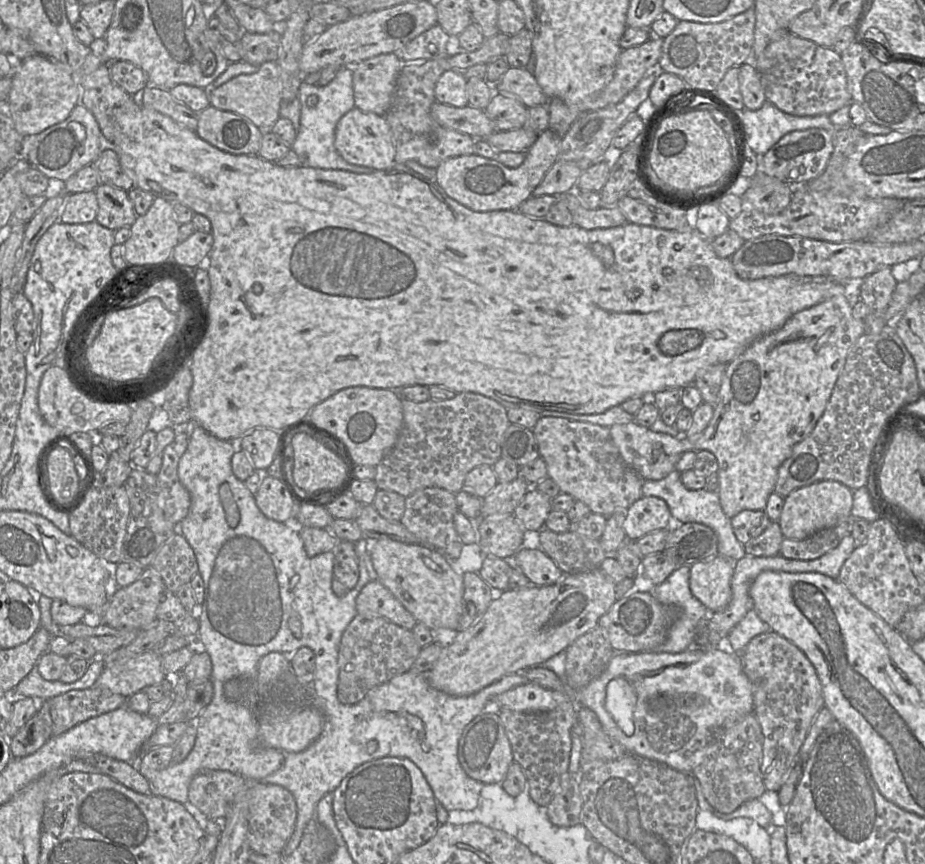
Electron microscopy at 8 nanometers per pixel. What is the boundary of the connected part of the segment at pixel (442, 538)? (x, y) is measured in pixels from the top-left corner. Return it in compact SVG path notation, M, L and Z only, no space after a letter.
M426 487L405 497L405 511L400 523L418 538L420 544L432 547L446 557L456 559L460 556L463 546L453 521L457 511L454 493L438 487Z

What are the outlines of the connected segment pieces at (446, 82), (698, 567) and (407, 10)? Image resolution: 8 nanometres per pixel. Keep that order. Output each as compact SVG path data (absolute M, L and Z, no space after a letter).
M450 69L442 73L435 86L435 100L454 107L466 107L467 78L464 71Z
M716 555L690 566L689 587L693 596L710 613L719 612L729 604L734 562Z
M419 1L396 5L390 8L373 11L367 14L351 15L347 20L327 27L318 37L303 46L299 68L305 76L320 72L327 66L354 66L380 54L398 53L414 38L437 24L437 13L434 2Z

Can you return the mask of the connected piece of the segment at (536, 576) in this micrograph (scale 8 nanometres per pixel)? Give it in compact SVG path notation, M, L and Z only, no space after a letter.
M521 548L519 549L516 554L516 563L519 567L519 569L525 574L525 576L529 579L529 581L533 584L533 585L537 585L537 586L549 586L549 585L553 585L555 583L557 583L564 575L569 575L569 574L564 574L561 569L557 566L557 564L540 548Z

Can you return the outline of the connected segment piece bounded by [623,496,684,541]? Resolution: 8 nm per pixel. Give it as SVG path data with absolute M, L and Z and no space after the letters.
M643 496L627 509L623 527L627 539L636 541L653 531L666 528L672 531L683 524L672 517L663 499Z

